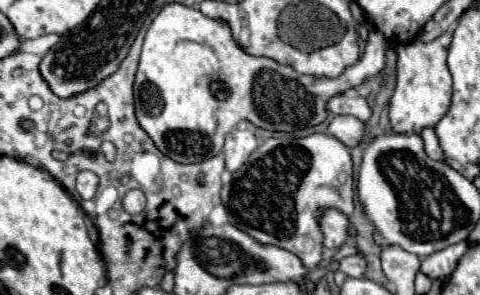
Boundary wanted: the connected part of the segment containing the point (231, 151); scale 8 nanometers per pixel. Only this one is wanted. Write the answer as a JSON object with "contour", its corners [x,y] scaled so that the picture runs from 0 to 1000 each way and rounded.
{"contour":[[[485,437],[473,464],[469,464],[469,573],[490,586],[510,546],[515,532],[535,505],[535,471],[527,464],[523,444],[506,444],[506,437]]]}

